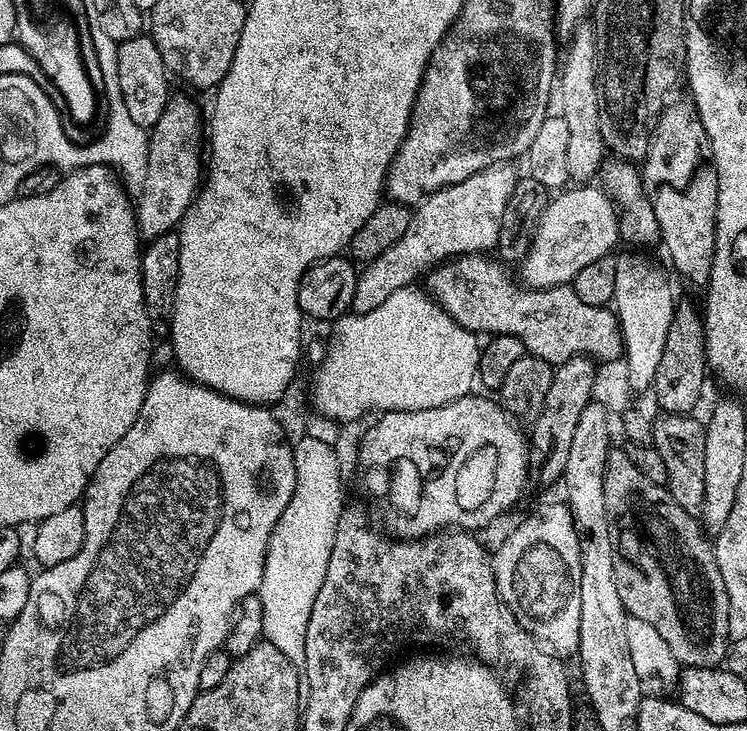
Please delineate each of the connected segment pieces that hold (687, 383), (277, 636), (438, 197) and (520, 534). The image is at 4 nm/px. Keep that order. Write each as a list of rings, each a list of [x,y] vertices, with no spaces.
[[[677,303],[673,310],[673,321],[667,331],[666,344],[663,347],[662,360],[654,374],[651,391],[656,391],[656,400],[668,414],[688,414],[700,400],[704,392],[704,317],[701,309],[692,304]]]
[[[301,435],[300,440],[293,443],[292,457],[296,467],[296,484],[294,494],[287,503],[282,518],[275,524],[271,532],[264,563],[262,582],[257,589],[257,596],[263,608],[263,637],[269,644],[278,647],[297,668],[302,668],[306,658],[307,623],[322,581],[326,578],[327,563],[334,546],[337,533],[337,522],[342,510],[346,507],[344,486],[342,484],[342,468],[335,451],[337,449],[326,442],[321,442],[308,435]]]
[[[508,162],[495,164],[493,168],[470,174],[470,178],[462,182],[425,196],[415,205],[406,234],[402,234],[402,238],[398,238],[398,242],[394,242],[386,254],[363,265],[356,277],[351,311],[359,314],[374,310],[374,306],[382,306],[382,302],[386,302],[394,290],[415,285],[420,275],[421,279],[425,273],[445,261],[495,249],[500,243],[504,211],[518,179],[518,173],[512,167]]]
[[[567,503],[548,504],[528,516],[504,541],[492,556],[492,569],[496,579],[496,595],[518,618],[518,622],[539,642],[544,651],[561,658],[575,657],[580,650],[580,531],[576,528],[572,509]]]

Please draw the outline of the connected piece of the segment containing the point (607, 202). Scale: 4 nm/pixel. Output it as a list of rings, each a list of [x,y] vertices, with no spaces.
[[[572,186],[557,191],[549,199],[539,220],[535,221],[532,244],[518,264],[519,279],[527,287],[558,288],[571,285],[578,270],[590,266],[590,262],[598,262],[613,251],[615,244],[621,243],[620,217],[612,197],[603,187],[590,187]]]

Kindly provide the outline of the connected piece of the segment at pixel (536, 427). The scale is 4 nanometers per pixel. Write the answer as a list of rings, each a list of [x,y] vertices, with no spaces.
[[[575,356],[566,362],[555,365],[552,369],[552,382],[550,391],[546,394],[544,408],[536,415],[535,420],[531,421],[532,436],[530,432],[530,447],[528,449],[528,467],[535,470],[534,476],[544,484],[552,484],[561,479],[566,466],[566,458],[570,455],[570,438],[574,438],[574,429],[578,427],[578,418],[582,410],[593,399],[592,391],[594,390],[595,376],[598,369],[597,361],[591,356]]]

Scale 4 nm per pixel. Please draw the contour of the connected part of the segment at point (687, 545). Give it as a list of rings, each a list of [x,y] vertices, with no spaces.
[[[624,450],[609,451],[602,494],[608,527],[612,529],[612,551],[616,553],[614,574],[618,582],[618,598],[622,598],[622,606],[629,616],[650,622],[650,626],[662,634],[666,646],[670,646],[674,658],[684,668],[714,668],[723,665],[724,655],[730,647],[730,601],[726,598],[722,573],[718,571],[716,549],[701,521],[686,514],[686,510],[674,502],[665,485],[650,482],[650,478],[646,478],[646,474],[642,474],[642,470],[630,462]]]

